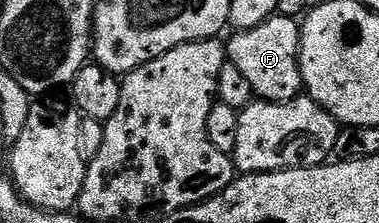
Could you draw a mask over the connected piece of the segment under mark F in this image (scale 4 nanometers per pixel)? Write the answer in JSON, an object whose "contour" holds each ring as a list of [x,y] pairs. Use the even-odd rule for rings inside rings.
{"contour":[[[275,16],[264,20],[264,24],[256,28],[240,30],[231,35],[230,42],[225,43],[229,65],[240,68],[240,73],[248,79],[248,84],[252,84],[254,93],[259,99],[268,102],[291,102],[293,98],[303,93],[302,73],[298,63],[298,45],[302,39],[302,31],[295,19]]]}

